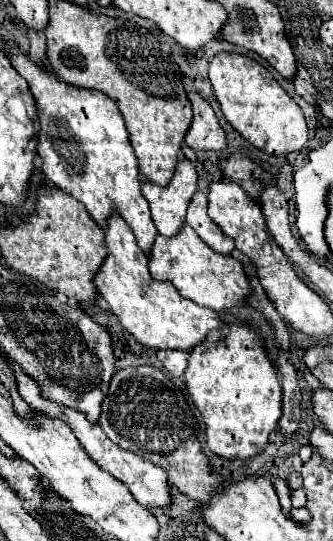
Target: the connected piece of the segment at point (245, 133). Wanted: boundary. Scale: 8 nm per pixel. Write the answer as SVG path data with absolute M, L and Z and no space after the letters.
M219 52L209 64L209 80L213 84L215 98L221 104L223 116L253 146L269 154L285 156L307 144L309 136L299 104L257 60L237 52Z

